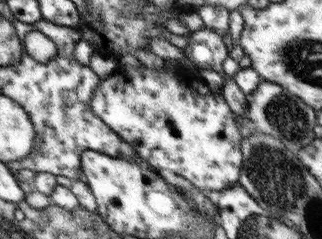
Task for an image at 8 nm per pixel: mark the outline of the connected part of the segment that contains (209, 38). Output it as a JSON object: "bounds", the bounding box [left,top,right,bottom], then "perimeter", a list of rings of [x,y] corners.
{"bounds":[181,28,227,76],"perimeter":[[[201,28],[192,32],[188,37],[188,44],[181,53],[200,69],[207,69],[224,76],[221,63],[227,57],[227,47],[217,32]]]}

